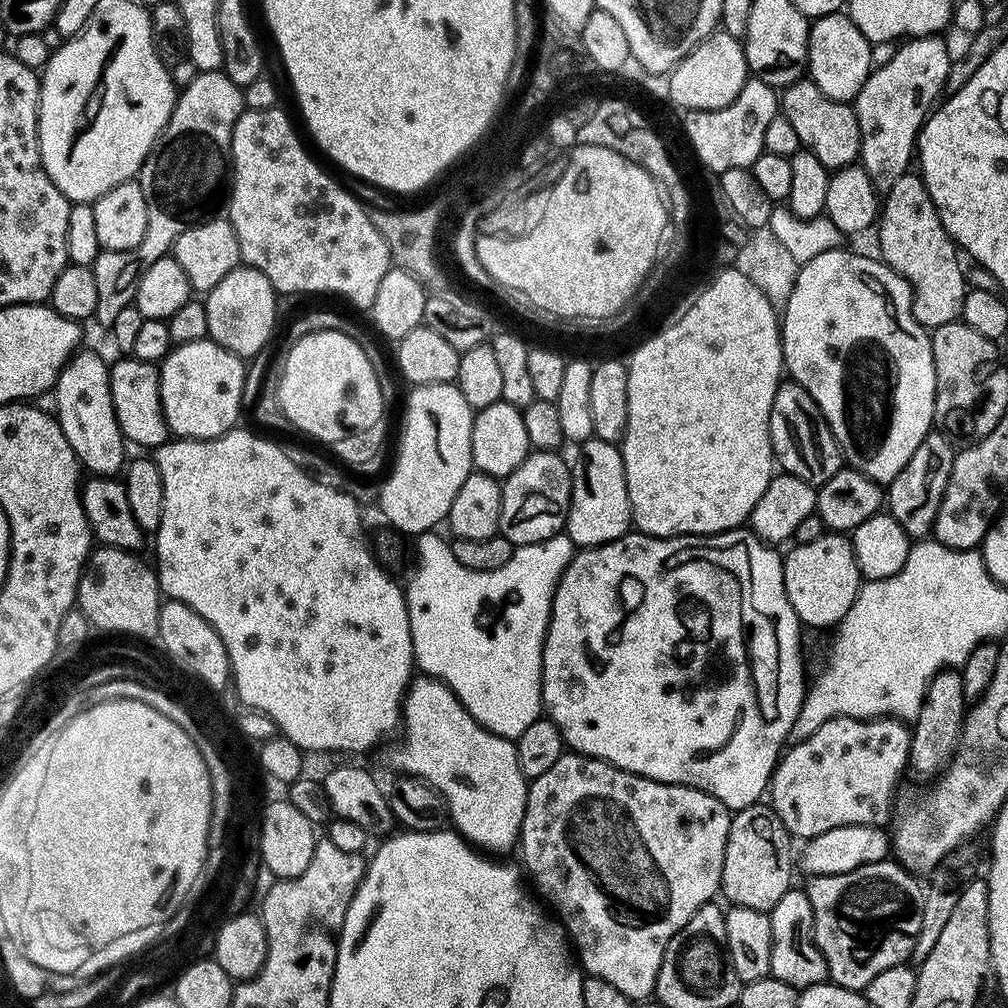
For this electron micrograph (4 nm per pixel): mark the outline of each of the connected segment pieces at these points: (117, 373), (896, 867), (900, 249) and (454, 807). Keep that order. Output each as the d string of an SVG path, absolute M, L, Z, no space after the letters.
M120 358L116 365L111 365L108 377L114 414L125 441L132 443L133 440L148 450L155 450L160 444L168 442L170 433L162 410L159 367L135 358Z
M887 858L858 866L849 873L812 876L806 885L810 906L814 910L812 933L821 954L826 958L828 980L843 988L863 990L882 970L905 963L914 950L918 930L922 930L925 889L915 875L895 859Z
M919 175L903 176L890 186L882 200L879 228L879 259L889 264L912 288L912 313L916 321L931 330L960 320L966 291L964 272L960 269L961 253L956 241L942 226L938 210Z
M417 675L411 681L410 687L404 693L404 703L402 705L402 733L404 737L393 746L388 752L388 764L393 773L403 774L406 776L419 776L421 780L425 780L432 788L435 788L436 793L444 799L448 809L448 818L451 827L459 832L469 844L477 849L483 850L488 854L500 854L496 852L508 852L517 847L518 837L522 830L522 818L526 814L526 798L528 797L528 785L530 783L528 777L522 774L522 770L518 766L518 754L513 741L508 740L504 736L499 736L490 731L489 728L484 728L476 719L466 710L466 706L456 695L448 689L447 684L434 676Z

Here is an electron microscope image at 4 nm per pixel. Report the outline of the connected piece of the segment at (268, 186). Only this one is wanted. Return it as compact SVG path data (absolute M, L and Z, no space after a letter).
M249 108L241 112L232 131L230 195L226 200L226 219L234 226L240 259L247 267L257 268L266 274L277 293L337 292L350 303L364 310L371 309L378 294L378 286L382 286L382 278L392 264L387 243L375 229L369 209L363 208L338 181L331 180L308 157L303 142L296 137L282 108Z

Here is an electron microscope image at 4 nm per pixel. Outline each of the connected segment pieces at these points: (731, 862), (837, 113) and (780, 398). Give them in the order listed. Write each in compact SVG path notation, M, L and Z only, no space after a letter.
M757 802L739 809L732 816L730 834L726 834L726 854L722 862L720 892L728 899L727 903L767 913L778 906L782 894L794 887L792 844L794 838L767 803Z
M801 78L783 89L778 100L779 111L794 126L801 145L829 170L847 168L860 159L862 134L858 126L855 107L842 100L831 100L818 90L811 78Z
M795 382L781 383L774 394L774 402L770 410L770 438L772 439L772 455L775 463L780 464L785 473L793 475L813 486L826 483L842 467L840 444L834 438L824 415L818 410L814 398L800 384Z

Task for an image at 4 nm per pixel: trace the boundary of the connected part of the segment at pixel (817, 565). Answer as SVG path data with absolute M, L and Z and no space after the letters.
M831 530L824 535L814 538L814 542L796 544L789 556L783 557L784 561L784 585L786 586L786 598L794 610L794 614L800 619L801 625L812 628L828 628L839 625L840 619L854 606L854 598L860 592L862 575L859 564L856 561L853 541L847 535Z

